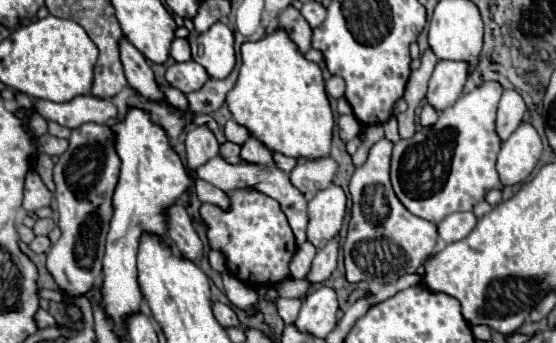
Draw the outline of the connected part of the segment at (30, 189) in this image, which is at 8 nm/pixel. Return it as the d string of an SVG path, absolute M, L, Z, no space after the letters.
M29 170L27 180L25 180L25 198L23 198L23 208L33 214L35 210L51 206L51 192L45 188L41 178L37 176L35 170Z

